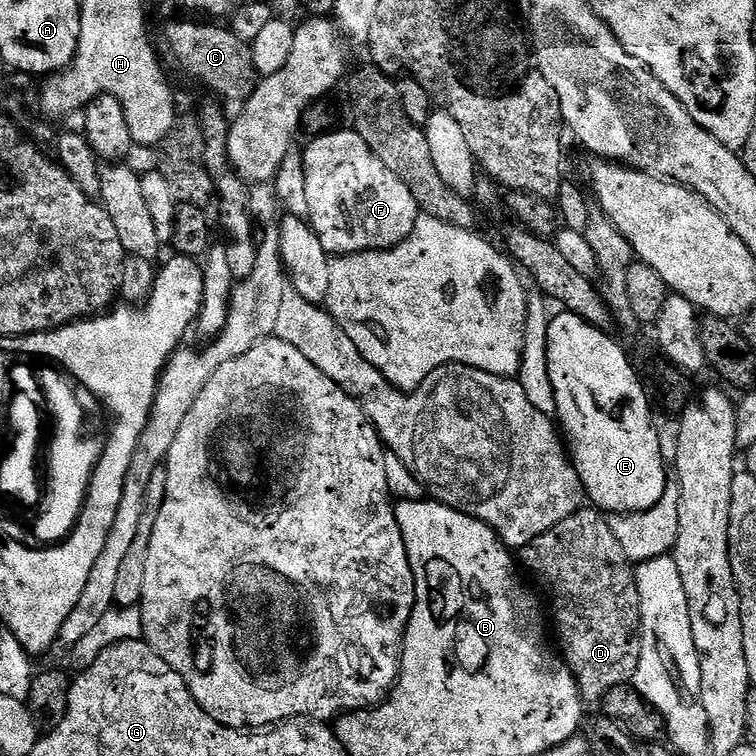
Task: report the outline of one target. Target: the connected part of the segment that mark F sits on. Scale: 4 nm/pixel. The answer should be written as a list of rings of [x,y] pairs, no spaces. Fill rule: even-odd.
[[[329,130],[317,135],[315,138],[312,138],[316,140],[310,141],[308,149],[303,149],[302,152],[306,180],[306,200],[310,206],[310,215],[307,220],[311,224],[314,234],[318,234],[318,242],[322,242],[322,250],[326,250],[329,257],[332,258],[337,256],[349,256],[355,252],[380,252],[384,248],[398,246],[398,242],[402,242],[411,234],[414,230],[414,222],[422,214],[418,202],[414,200],[414,196],[410,190],[407,189],[406,184],[402,182],[402,179],[398,178],[397,174],[394,174],[380,158],[375,156],[373,150],[370,150],[370,146],[359,137],[358,133],[353,130],[345,131],[346,132],[335,132],[335,130]]]

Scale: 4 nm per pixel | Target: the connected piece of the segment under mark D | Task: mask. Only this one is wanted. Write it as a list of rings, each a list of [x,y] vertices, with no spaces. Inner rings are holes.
[[[592,506],[579,508],[577,512],[570,514],[570,518],[558,522],[558,526],[546,530],[546,534],[534,538],[534,542],[530,542],[526,547],[519,549],[518,560],[523,567],[525,564],[540,579],[541,586],[548,591],[548,596],[552,599],[552,612],[550,608],[550,616],[551,619],[552,616],[556,619],[556,636],[560,639],[558,648],[564,657],[564,663],[572,671],[572,677],[576,679],[576,685],[578,686],[580,695],[584,697],[585,701],[603,701],[604,695],[611,688],[629,683],[635,677],[636,671],[638,670],[638,662],[640,661],[640,637],[642,635],[640,631],[640,595],[638,594],[638,586],[636,585],[634,565],[632,561],[626,558],[626,554],[622,554],[622,546],[618,546],[618,538],[614,538],[614,530],[610,530],[605,513]]]

